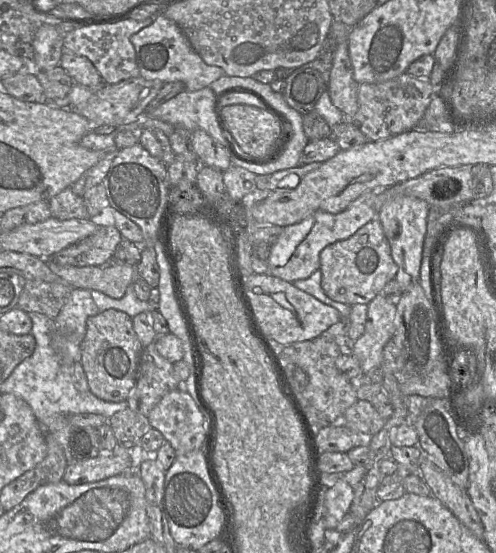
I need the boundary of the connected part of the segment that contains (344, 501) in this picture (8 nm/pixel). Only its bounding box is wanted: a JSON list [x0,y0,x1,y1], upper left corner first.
[325,480,354,532]

